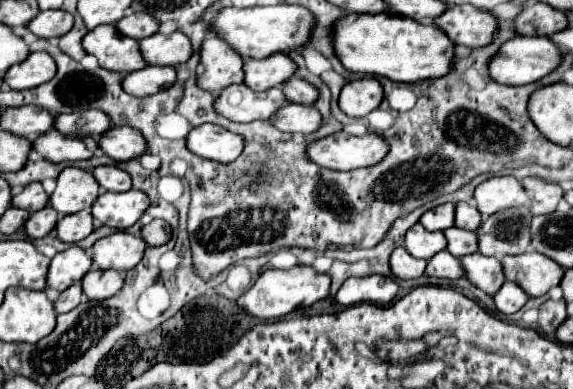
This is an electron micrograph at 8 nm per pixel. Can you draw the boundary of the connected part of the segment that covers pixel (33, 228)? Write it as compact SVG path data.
M44 206L42 210L38 210L38 212L34 212L34 214L30 214L30 218L24 222L24 232L28 234L28 238L42 238L42 236L46 236L50 230L54 230L54 226L56 226L56 222L58 222L58 212L54 210L54 208L50 208L50 206Z

